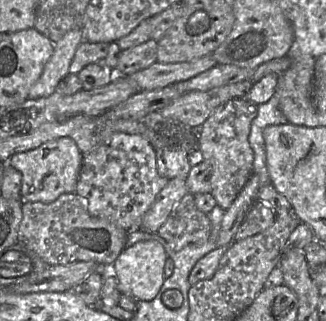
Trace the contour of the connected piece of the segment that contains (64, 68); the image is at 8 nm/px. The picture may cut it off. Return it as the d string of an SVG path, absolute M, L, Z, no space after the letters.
M82 28L67 32L54 43L54 52L47 61L41 76L31 87L28 99L48 97L55 92L59 82L69 74L75 52L83 41Z

